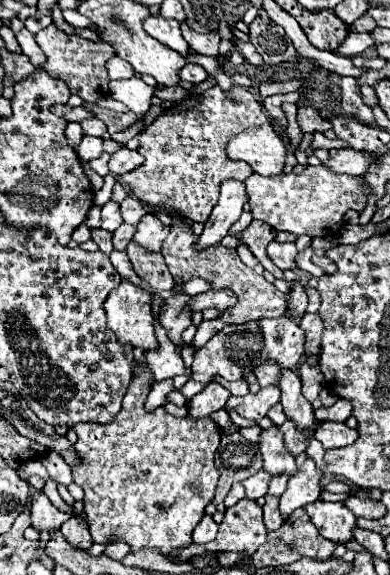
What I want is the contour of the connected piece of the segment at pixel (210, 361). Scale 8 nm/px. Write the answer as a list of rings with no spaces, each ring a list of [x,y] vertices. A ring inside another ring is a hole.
[[[288,315],[280,319],[260,319],[244,325],[228,325],[222,331],[218,331],[202,349],[194,355],[194,375],[190,383],[186,383],[180,393],[190,399],[200,389],[204,389],[214,375],[222,375],[228,381],[242,379],[246,371],[254,371],[256,365],[262,365],[268,359],[274,359],[280,367],[292,369],[300,363],[304,355],[304,331],[300,329],[296,319],[290,319]]]

